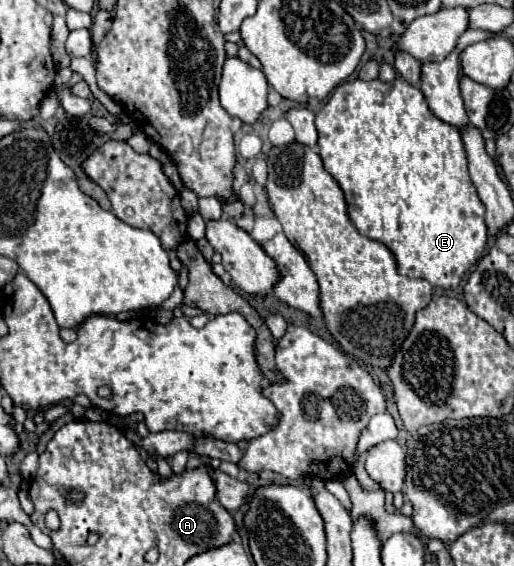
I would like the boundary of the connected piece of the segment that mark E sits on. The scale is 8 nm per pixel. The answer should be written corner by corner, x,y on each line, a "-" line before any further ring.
395,77
391,83
383,83
379,79
373,81
349,81
349,83
341,83
331,95
329,101
325,103
325,107
317,113
315,117
315,127
319,131
319,155
323,159
323,167
329,175
333,175
333,179
339,183
339,187
345,193
345,201
347,201
347,215
351,219
351,223
359,229
361,235
381,241
383,245
387,245
391,249
391,253
395,255
397,261
397,271
405,277
421,277
425,281
429,281
433,287
443,287
443,289
455,289
461,279
465,277
465,273
481,259
485,245
487,245
487,225
485,225
485,207
477,195
477,189
469,177
467,171
467,155
463,149
463,141
461,135
455,127
443,123
441,119
437,119
431,109
427,107
427,101
421,93
419,87
409,85
403,77

